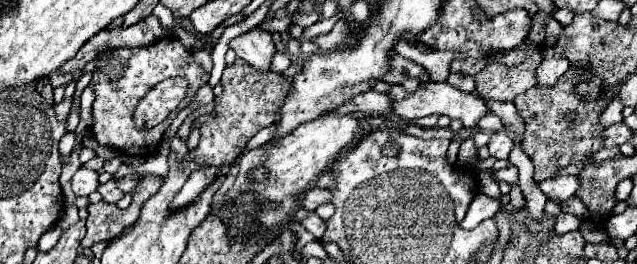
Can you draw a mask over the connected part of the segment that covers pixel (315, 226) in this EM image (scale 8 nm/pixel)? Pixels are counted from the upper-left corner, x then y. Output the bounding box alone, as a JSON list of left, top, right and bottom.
[302,213,326,241]

